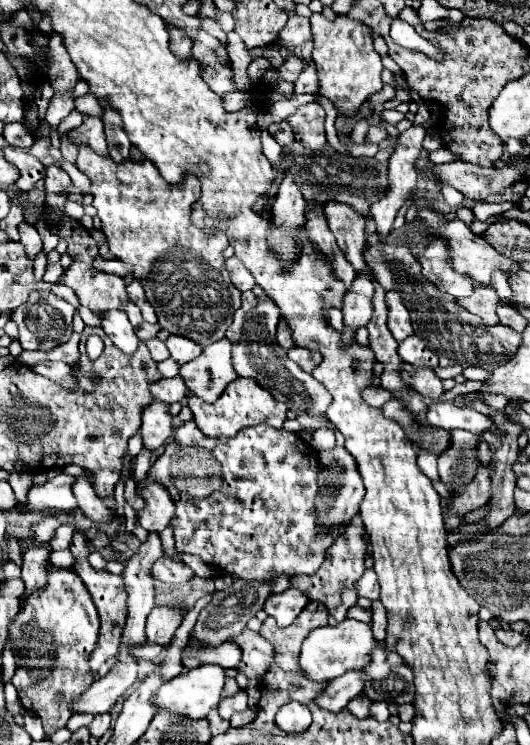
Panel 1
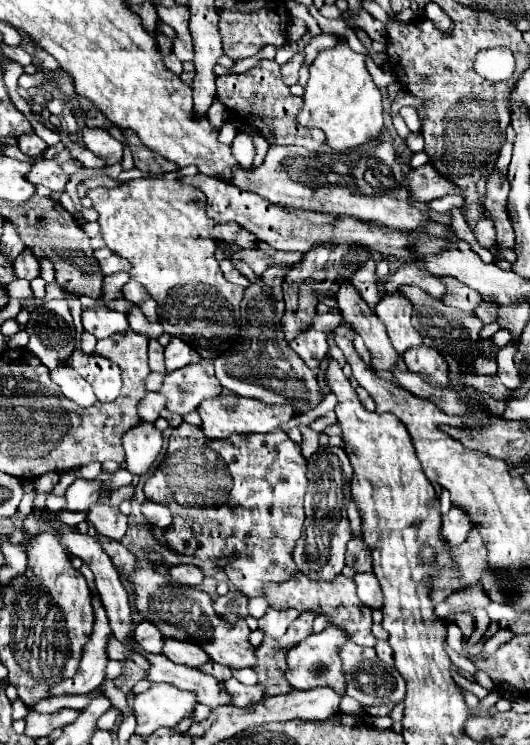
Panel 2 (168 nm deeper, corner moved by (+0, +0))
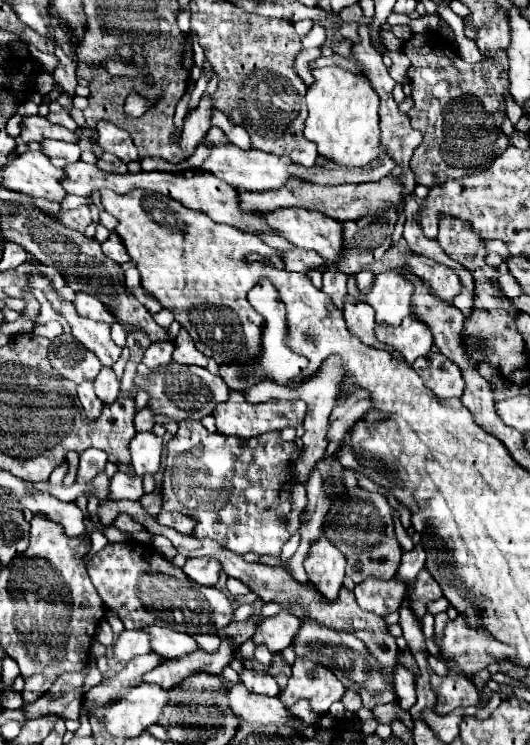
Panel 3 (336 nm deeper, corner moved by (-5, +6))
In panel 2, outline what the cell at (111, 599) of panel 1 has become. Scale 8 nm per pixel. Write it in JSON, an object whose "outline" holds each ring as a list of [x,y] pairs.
{"outline":[[[97,592],[91,594],[91,602],[93,602],[93,610],[95,610],[95,626],[93,626],[91,640],[85,644],[79,670],[73,678],[63,680],[57,686],[51,686],[51,696],[85,694],[85,692],[97,688],[105,680],[105,666],[109,662],[107,644],[109,644],[109,638],[113,632],[109,628],[109,618],[107,618],[107,612],[105,612]]]}

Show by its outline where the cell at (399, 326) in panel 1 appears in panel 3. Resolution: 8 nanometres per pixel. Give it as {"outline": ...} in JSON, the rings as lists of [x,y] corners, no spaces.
{"outline":[[[414,316],[404,318],[404,322],[396,328],[390,326],[376,326],[374,334],[380,342],[392,346],[396,352],[404,356],[408,364],[412,364],[416,358],[426,356],[432,348],[432,336],[430,328],[418,322]]]}

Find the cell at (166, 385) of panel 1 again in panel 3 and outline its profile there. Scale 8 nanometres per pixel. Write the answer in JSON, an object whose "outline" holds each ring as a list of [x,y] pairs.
{"outline":[[[148,408],[140,410],[134,416],[134,428],[136,428],[136,432],[150,432],[152,426],[154,426],[154,412],[150,412]]]}

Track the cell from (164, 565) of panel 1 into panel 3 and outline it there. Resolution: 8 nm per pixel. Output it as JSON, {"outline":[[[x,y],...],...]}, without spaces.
{"outline":[[[190,558],[182,568],[184,574],[200,586],[214,586],[220,578],[222,566],[214,558]]]}

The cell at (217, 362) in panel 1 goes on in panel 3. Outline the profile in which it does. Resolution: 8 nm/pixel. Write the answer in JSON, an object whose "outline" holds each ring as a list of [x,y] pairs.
{"outline":[[[170,362],[168,366],[152,370],[150,376],[136,374],[134,382],[138,388],[148,390],[150,398],[146,406],[154,410],[154,414],[164,414],[176,422],[202,420],[204,416],[212,414],[218,402],[226,402],[228,398],[228,386],[224,384],[224,380],[216,374],[210,374],[206,368],[200,368],[200,366],[184,366],[184,364]]]}

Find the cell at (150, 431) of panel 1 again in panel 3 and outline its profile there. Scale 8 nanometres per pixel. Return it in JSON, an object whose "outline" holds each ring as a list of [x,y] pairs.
{"outline":[[[140,432],[130,442],[132,466],[138,476],[156,474],[162,460],[162,438],[152,432]]]}

